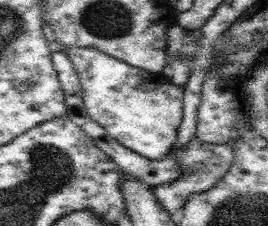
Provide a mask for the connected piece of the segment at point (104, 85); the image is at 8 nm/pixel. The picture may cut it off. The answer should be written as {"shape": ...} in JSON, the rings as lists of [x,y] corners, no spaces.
{"shape":[[[95,47],[67,49],[65,55],[73,63],[79,77],[87,115],[99,123],[103,131],[107,131],[107,137],[151,161],[165,159],[183,121],[185,89],[173,85],[163,73],[143,71]]]}

